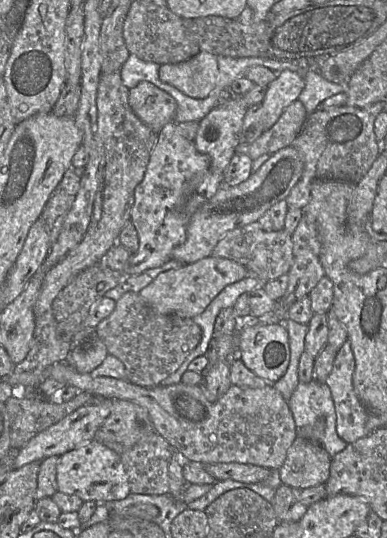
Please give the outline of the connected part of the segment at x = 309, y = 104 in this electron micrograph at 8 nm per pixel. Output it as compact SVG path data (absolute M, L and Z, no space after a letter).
M308 70L300 73L300 75L305 81L305 86L298 100L304 105L307 114L318 109L325 99L344 90L346 91L345 85L327 81L316 70Z

